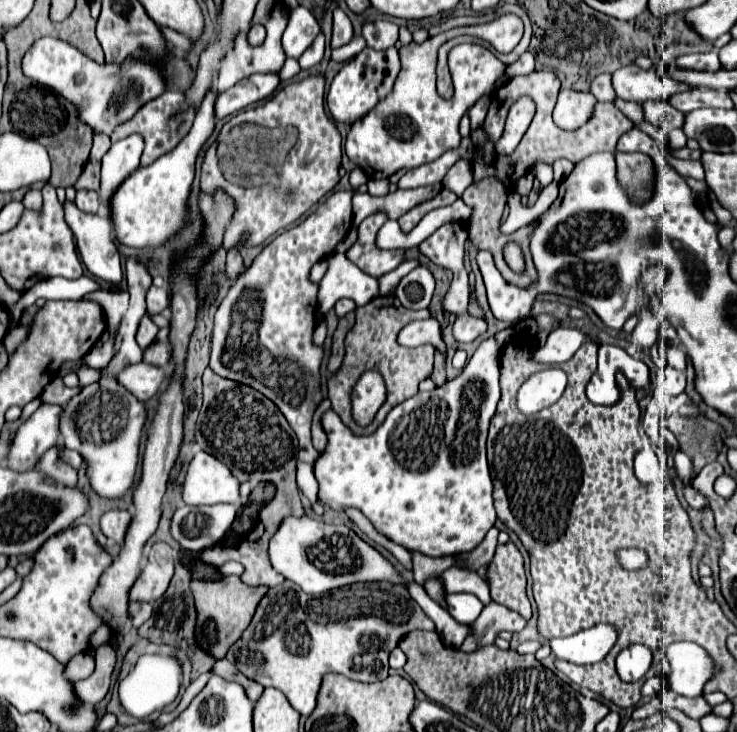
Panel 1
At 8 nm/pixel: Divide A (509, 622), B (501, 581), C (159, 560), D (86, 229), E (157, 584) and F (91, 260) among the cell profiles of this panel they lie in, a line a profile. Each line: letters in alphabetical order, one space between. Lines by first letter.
A
B
C E
D F

